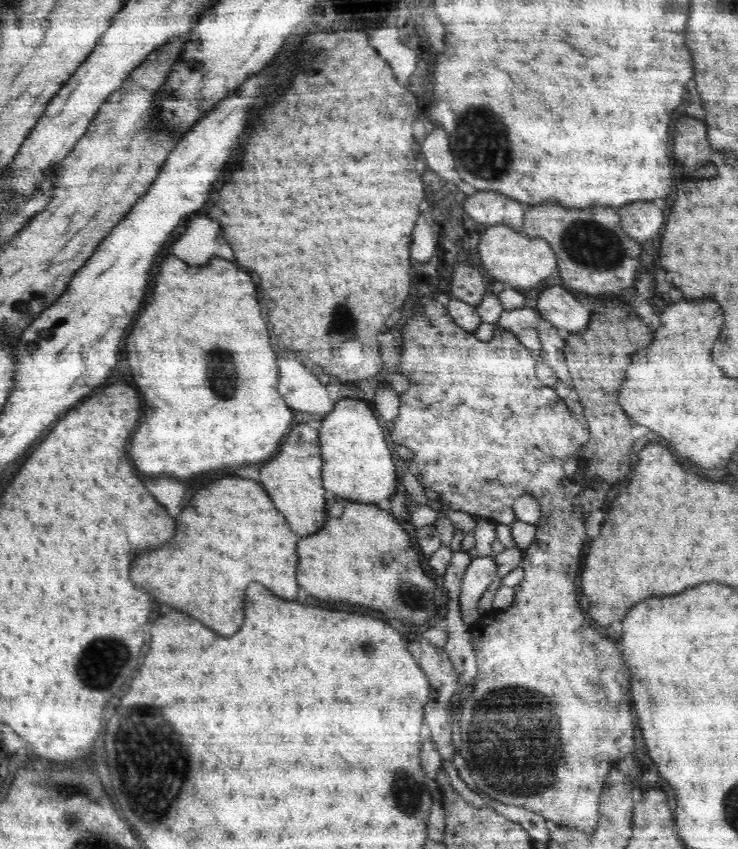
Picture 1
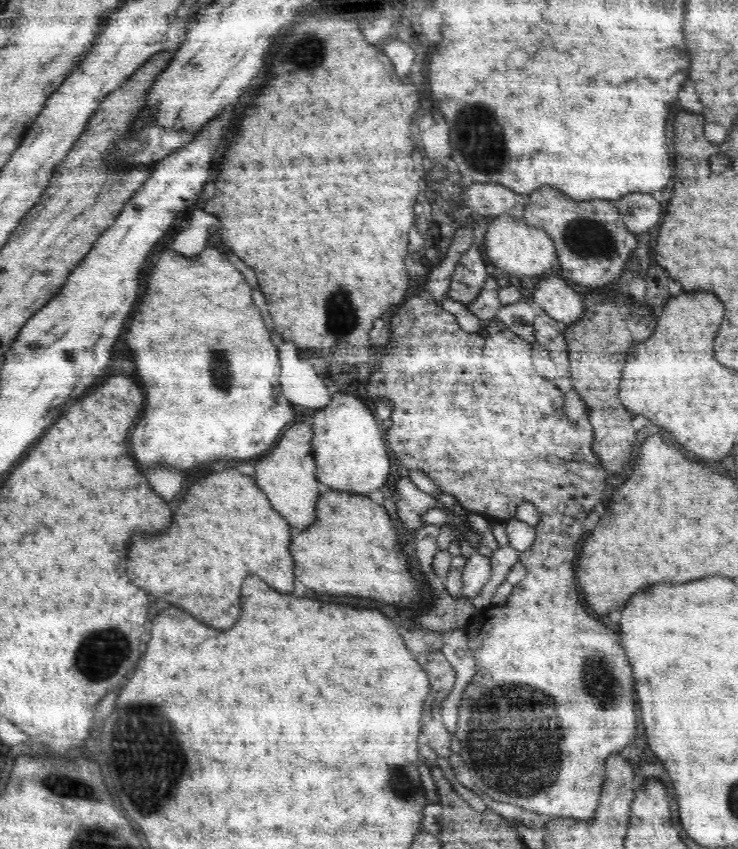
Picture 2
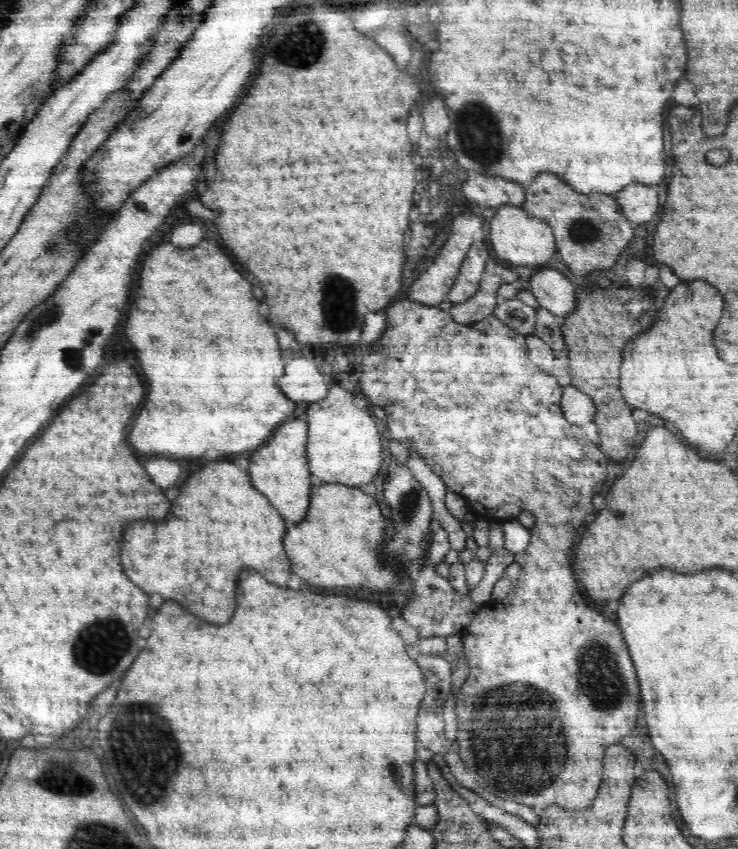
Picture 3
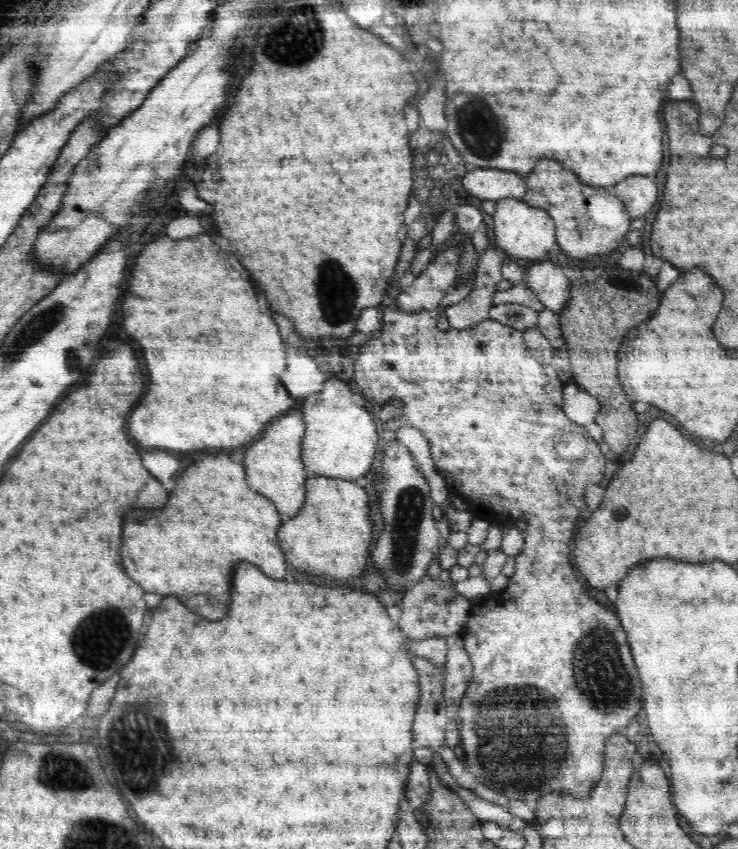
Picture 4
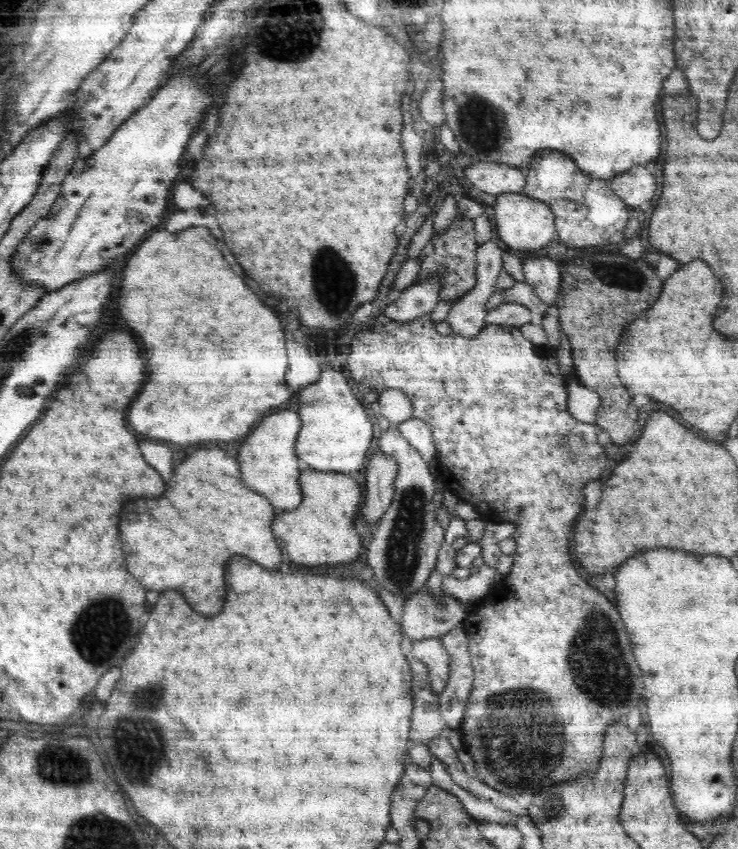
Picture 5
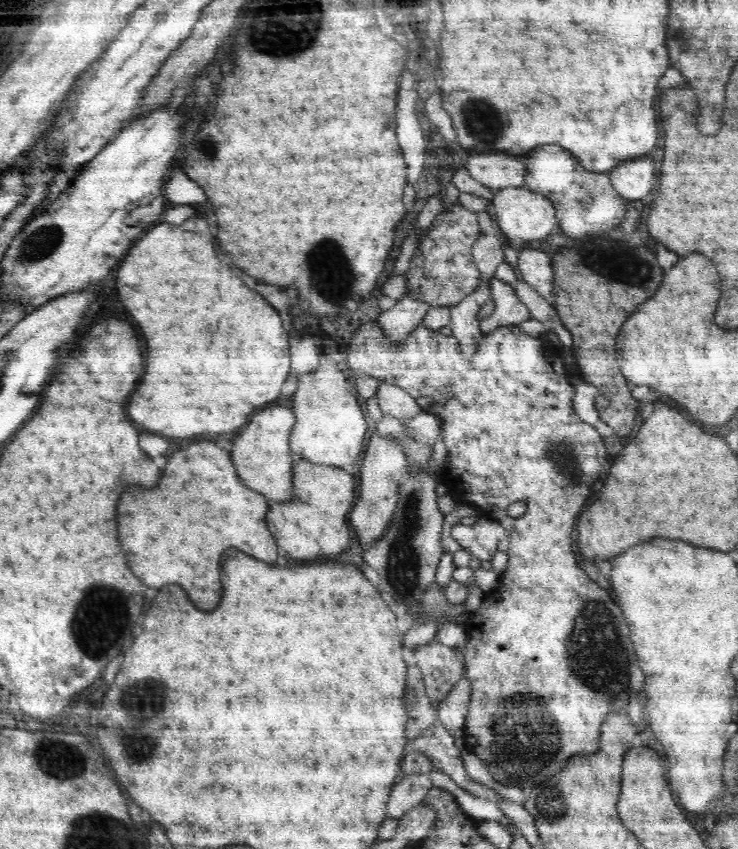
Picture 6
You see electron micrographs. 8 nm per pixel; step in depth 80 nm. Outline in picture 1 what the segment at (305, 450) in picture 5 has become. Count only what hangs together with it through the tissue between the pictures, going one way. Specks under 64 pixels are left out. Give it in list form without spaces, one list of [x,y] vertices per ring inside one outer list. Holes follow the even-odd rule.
[[[344,398],[328,414],[318,418],[322,486],[327,500],[346,498],[352,502],[375,504],[390,500],[396,492],[396,467],[382,427],[371,403]]]

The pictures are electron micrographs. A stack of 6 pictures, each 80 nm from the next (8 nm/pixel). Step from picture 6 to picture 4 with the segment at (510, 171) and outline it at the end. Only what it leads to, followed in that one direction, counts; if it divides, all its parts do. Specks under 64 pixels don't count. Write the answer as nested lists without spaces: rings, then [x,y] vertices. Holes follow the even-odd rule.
[[[470,168],[470,174],[464,174],[464,190],[478,200],[499,201],[504,198],[523,200],[527,191],[527,182],[514,172],[495,168]]]

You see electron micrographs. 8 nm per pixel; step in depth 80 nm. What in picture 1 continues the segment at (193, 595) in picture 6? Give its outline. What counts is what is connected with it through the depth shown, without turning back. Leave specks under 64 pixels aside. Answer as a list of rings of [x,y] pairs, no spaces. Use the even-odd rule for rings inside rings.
[[[220,478],[196,492],[184,508],[176,534],[166,548],[134,560],[130,578],[148,590],[154,600],[172,604],[220,636],[234,636],[242,626],[244,610],[240,604],[248,584],[260,582],[290,602],[298,598],[296,546],[300,537],[292,534],[288,526],[260,484],[244,478]],[[194,584],[208,586],[206,594],[210,600],[192,600]]]

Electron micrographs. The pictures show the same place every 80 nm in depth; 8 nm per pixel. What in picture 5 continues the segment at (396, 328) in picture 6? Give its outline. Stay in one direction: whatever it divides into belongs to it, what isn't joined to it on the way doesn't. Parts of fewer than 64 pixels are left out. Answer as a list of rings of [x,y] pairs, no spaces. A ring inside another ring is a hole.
[[[441,276],[433,279],[417,279],[399,293],[395,301],[384,308],[383,315],[394,322],[410,322],[430,316],[440,301]]]

